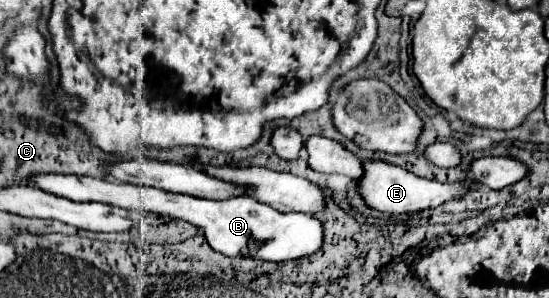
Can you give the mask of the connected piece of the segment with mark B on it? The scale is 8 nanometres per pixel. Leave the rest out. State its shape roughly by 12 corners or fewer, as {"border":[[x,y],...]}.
{"border":[[31,174],[71,198],[187,220],[225,256],[317,252],[323,224],[249,196],[207,200],[91,176]]}

